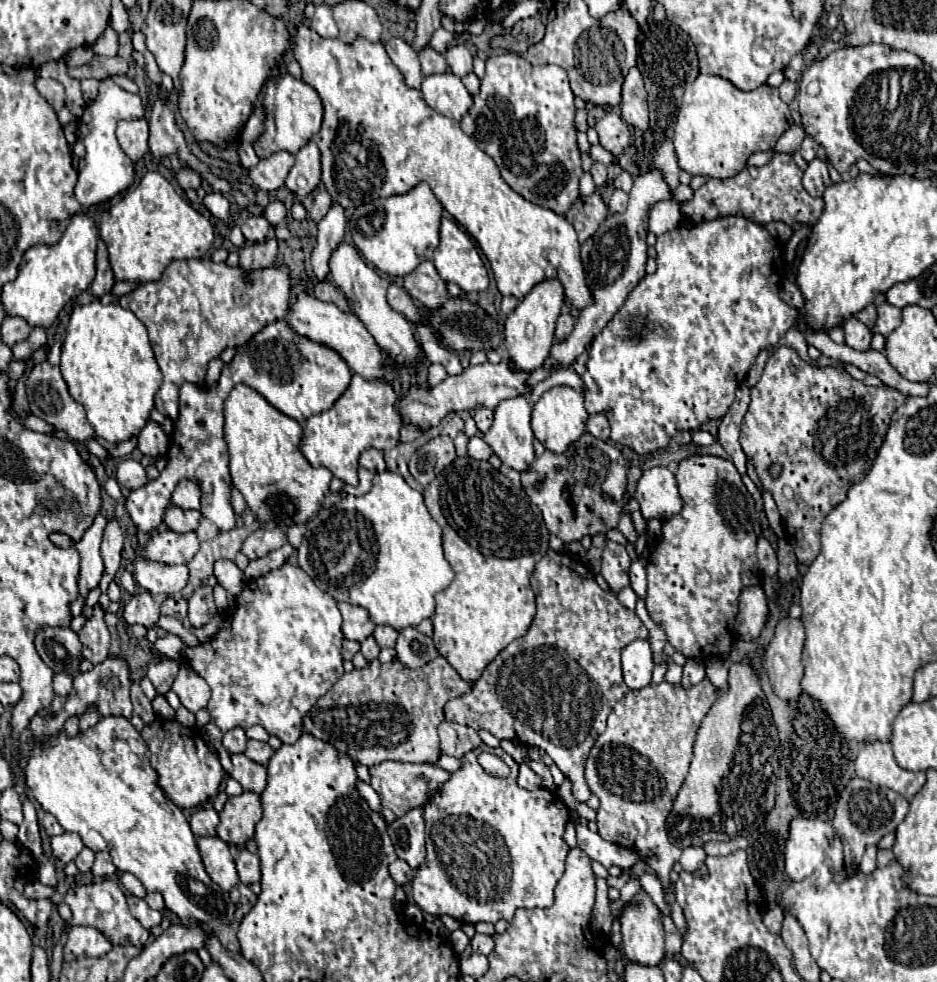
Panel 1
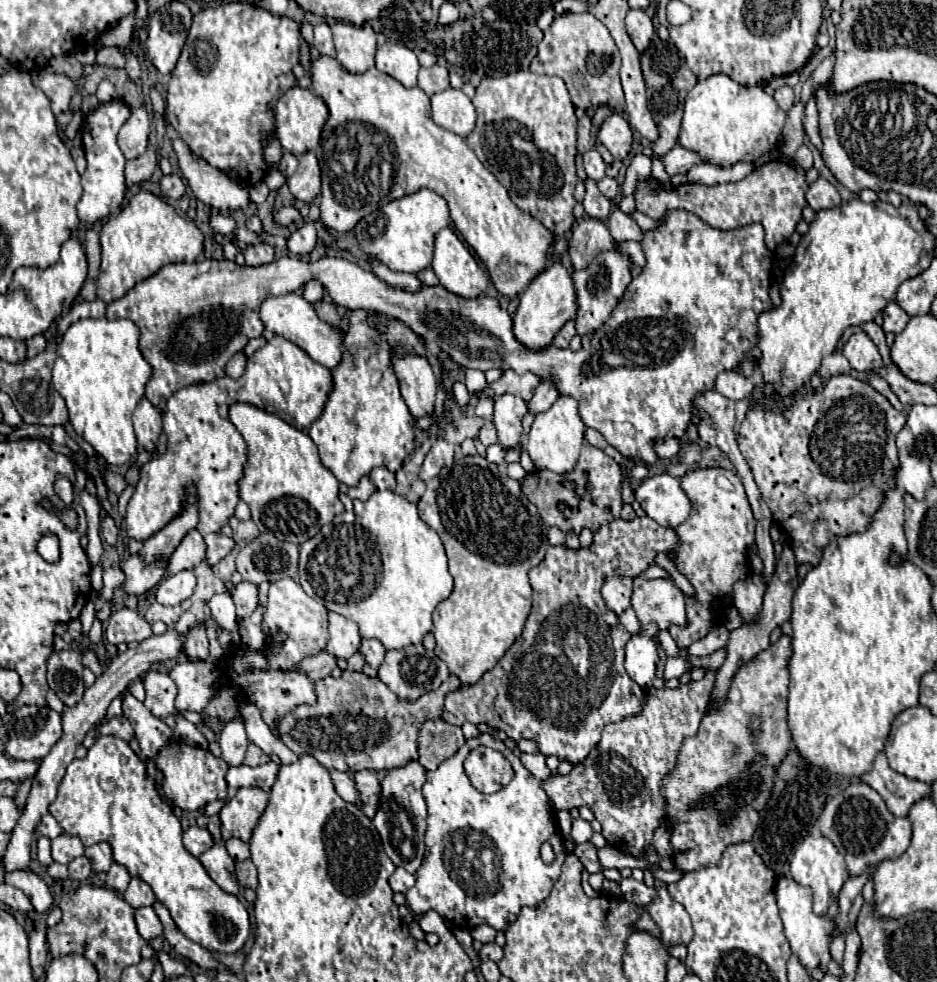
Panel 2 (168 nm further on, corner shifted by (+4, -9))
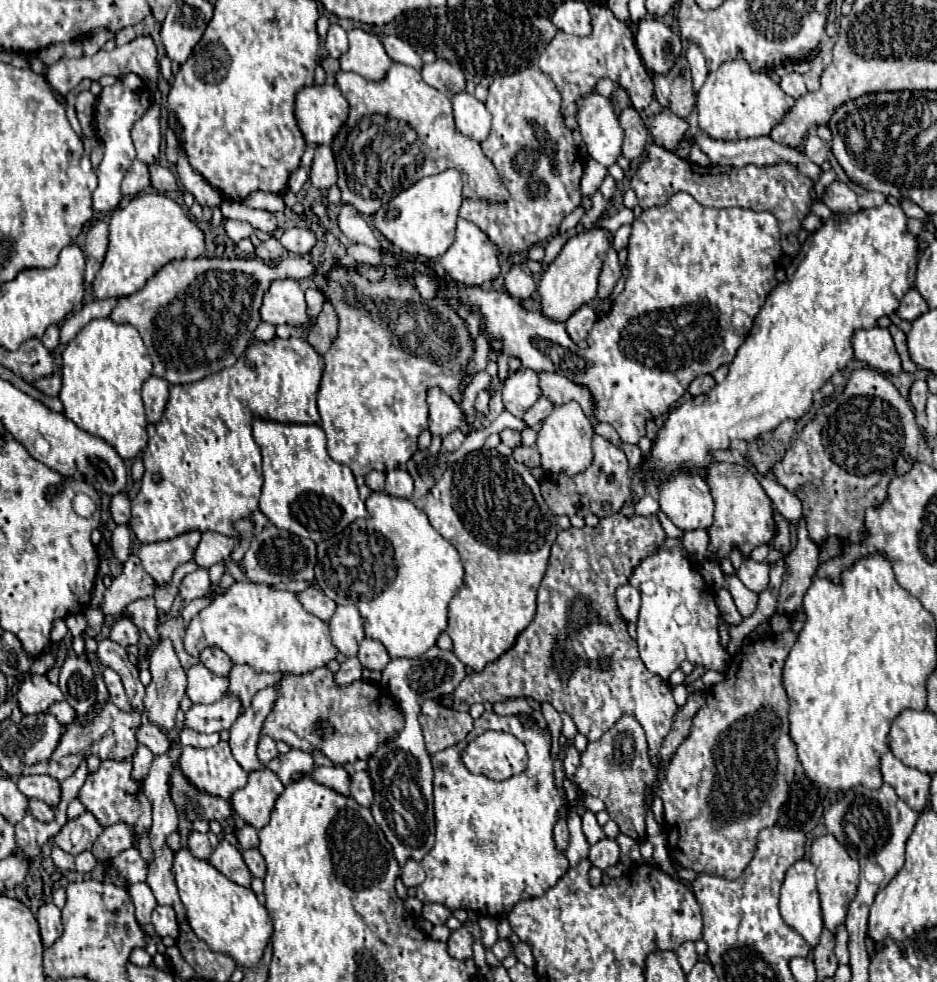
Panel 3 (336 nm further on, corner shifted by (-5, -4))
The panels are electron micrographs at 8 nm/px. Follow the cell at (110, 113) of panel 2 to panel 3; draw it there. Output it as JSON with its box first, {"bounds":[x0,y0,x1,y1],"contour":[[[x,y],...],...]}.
{"bounds":[93,73,149,213],"contour":[[[129,73],[125,77],[119,77],[117,83],[113,87],[103,87],[99,99],[97,99],[97,107],[95,107],[95,125],[97,125],[97,137],[101,139],[101,143],[105,145],[105,153],[103,159],[99,163],[99,167],[95,169],[97,179],[99,179],[99,187],[93,193],[93,209],[107,213],[117,209],[117,205],[121,203],[123,195],[121,195],[121,181],[129,169],[129,165],[135,159],[135,149],[131,143],[131,127],[137,119],[143,117],[143,113],[149,107],[149,91],[145,89],[141,77]]]}

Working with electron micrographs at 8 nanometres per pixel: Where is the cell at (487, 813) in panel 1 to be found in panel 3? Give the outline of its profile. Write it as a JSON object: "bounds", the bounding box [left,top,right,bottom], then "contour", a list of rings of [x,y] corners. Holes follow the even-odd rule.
{"bounds":[417,713,569,917],"contour":[[[483,713],[475,721],[475,727],[465,741],[447,747],[431,757],[434,772],[435,847],[421,861],[427,873],[427,879],[417,887],[417,899],[421,903],[441,903],[451,911],[471,909],[479,917],[505,917],[517,905],[517,901],[541,897],[541,893],[553,887],[559,881],[559,877],[567,873],[569,861],[565,853],[555,847],[553,841],[553,825],[557,821],[557,811],[561,807],[563,797],[553,783],[549,743],[549,733],[541,731],[533,719],[531,729],[523,729],[519,719],[513,715],[499,717],[495,713]],[[489,729],[511,733],[527,747],[529,765],[525,773],[513,775],[509,781],[491,781],[485,775],[475,775],[469,769],[465,769],[465,763],[461,761],[465,745]]]}

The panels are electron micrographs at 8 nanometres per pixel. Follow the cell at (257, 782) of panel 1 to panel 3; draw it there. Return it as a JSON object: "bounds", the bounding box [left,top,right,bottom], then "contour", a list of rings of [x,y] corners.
{"bounds":[265,749,313,785],"contour":[[[291,749],[287,755],[279,755],[273,761],[269,761],[265,767],[271,769],[281,779],[283,785],[287,785],[293,779],[297,779],[299,775],[313,771],[313,757],[305,751]]]}

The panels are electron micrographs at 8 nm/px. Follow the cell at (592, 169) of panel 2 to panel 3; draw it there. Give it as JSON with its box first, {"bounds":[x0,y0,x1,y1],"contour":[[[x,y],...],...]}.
{"bounds":[577,93,623,167],"contour":[[[597,93],[587,95],[579,101],[577,119],[589,155],[603,167],[611,167],[621,155],[623,141],[623,129],[613,113],[611,99],[605,99]]]}

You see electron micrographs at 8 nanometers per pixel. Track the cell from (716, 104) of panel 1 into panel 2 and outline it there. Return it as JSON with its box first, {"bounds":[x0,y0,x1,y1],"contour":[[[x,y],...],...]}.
{"bounds":[680,74,786,166],"contour":[[[714,74],[688,92],[680,130],[680,144],[696,150],[706,162],[732,166],[736,162],[756,162],[780,144],[786,112],[760,86],[742,86],[726,74]]]}

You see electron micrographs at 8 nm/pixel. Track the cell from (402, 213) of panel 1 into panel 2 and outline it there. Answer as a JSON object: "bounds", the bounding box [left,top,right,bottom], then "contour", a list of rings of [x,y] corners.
{"bounds":[354,188,452,274],"contour":[[[420,188],[418,192],[396,198],[386,206],[378,208],[376,212],[368,214],[366,218],[362,218],[356,224],[354,234],[360,242],[360,248],[368,256],[376,256],[392,270],[416,274],[430,266],[434,256],[434,238],[450,222],[452,220],[446,200],[430,188]]]}

